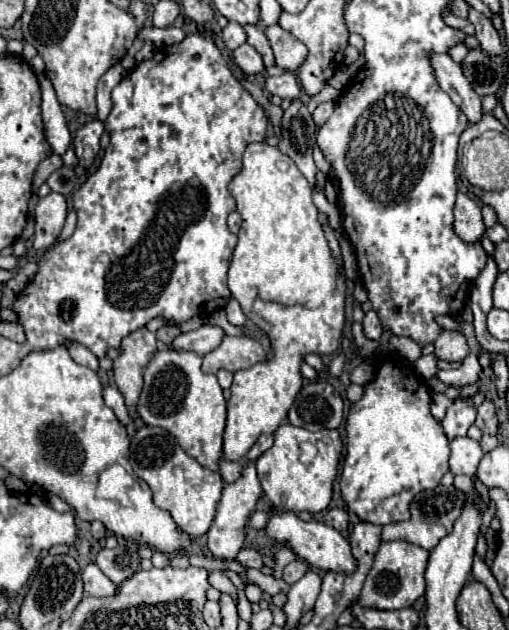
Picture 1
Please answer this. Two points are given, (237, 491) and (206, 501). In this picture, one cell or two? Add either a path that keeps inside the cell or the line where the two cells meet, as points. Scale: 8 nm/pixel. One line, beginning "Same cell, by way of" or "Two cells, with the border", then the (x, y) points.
Two cells, with the border (207, 534), (208, 530), (210, 529), (210, 526), (212, 525), (212, 522), (214, 521), (217, 505), (222, 495), (221, 489), (223, 489), (225, 483)

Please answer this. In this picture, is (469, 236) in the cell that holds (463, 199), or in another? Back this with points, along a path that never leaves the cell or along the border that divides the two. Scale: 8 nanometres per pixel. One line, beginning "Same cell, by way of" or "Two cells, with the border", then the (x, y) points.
Same cell, by way of (473, 226)

